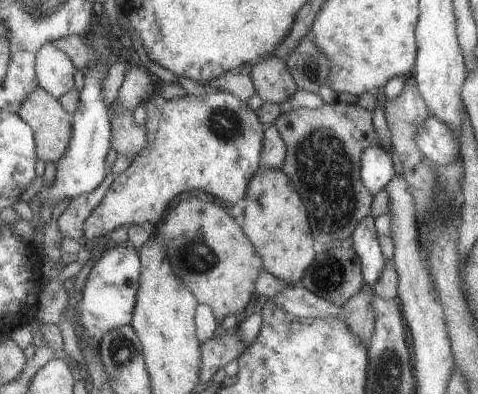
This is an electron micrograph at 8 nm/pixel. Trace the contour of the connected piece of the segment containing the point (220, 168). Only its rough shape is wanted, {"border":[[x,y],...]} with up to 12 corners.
{"border":[[223,91],[151,92],[146,146],[83,222],[149,230],[171,199],[241,202],[263,142]]}

